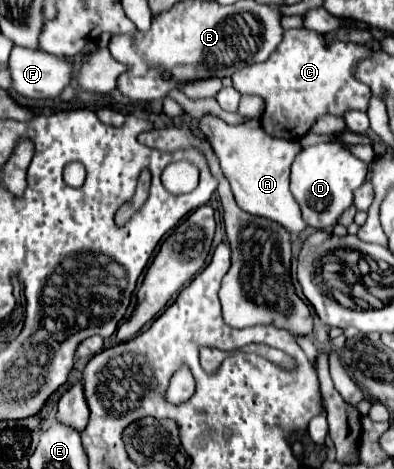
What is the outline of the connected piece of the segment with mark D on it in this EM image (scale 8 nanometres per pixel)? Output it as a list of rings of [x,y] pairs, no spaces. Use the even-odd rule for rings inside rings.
[[[328,141],[300,149],[300,153],[292,163],[292,171],[294,171],[292,193],[302,207],[304,221],[312,229],[332,233],[338,217],[352,205],[354,191],[364,183],[368,167],[364,161],[354,157],[350,149],[346,149],[344,145]]]

